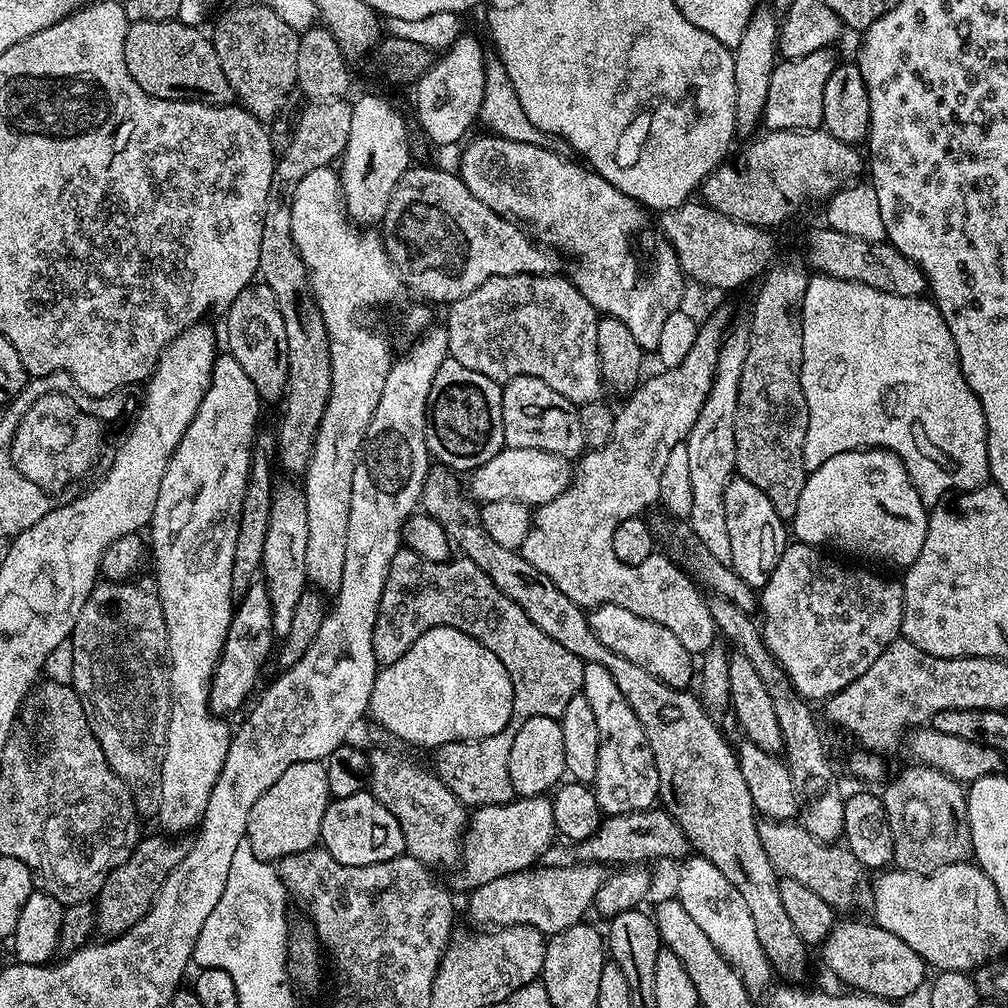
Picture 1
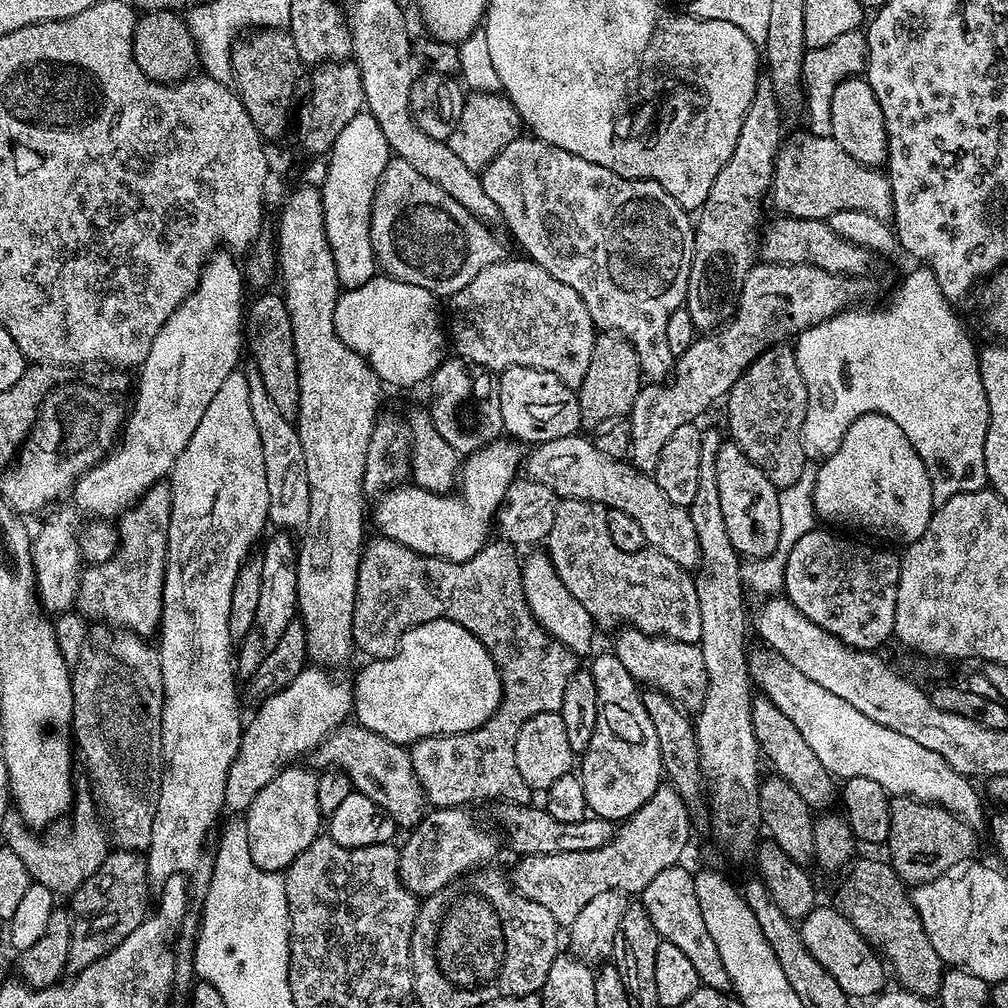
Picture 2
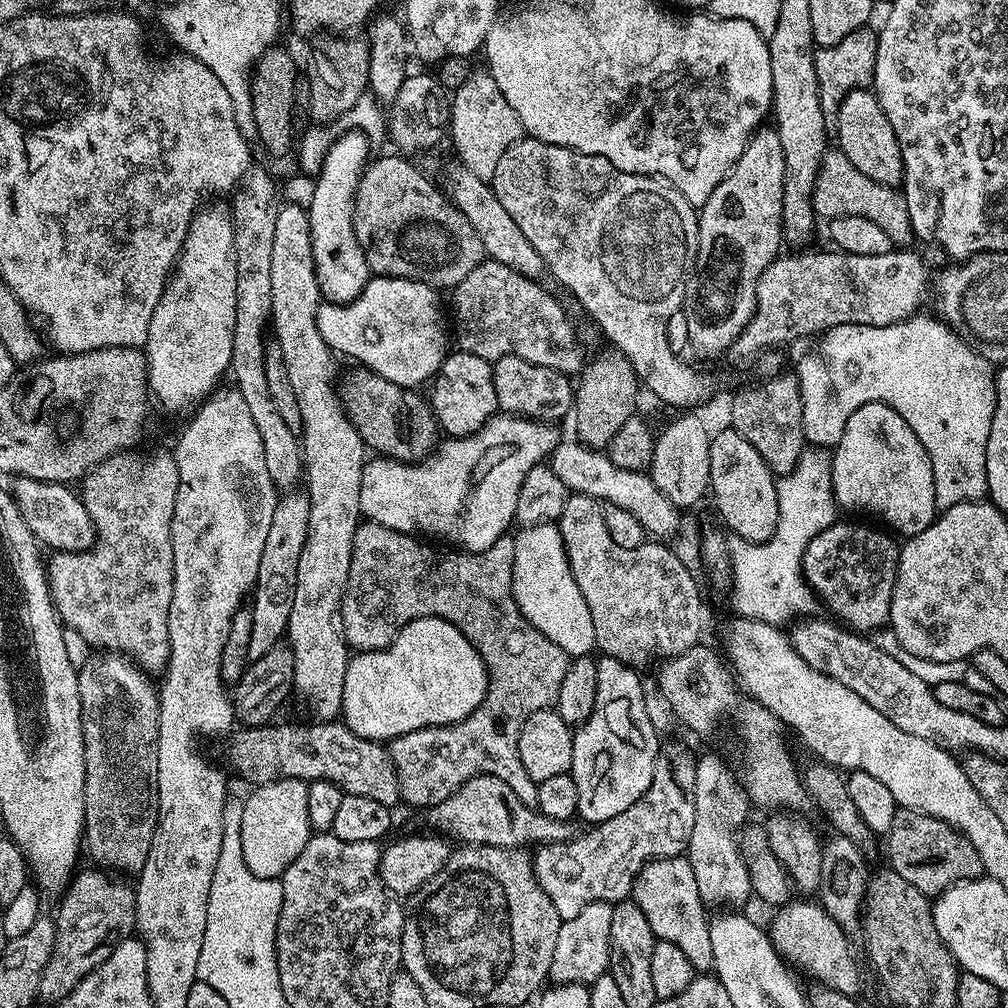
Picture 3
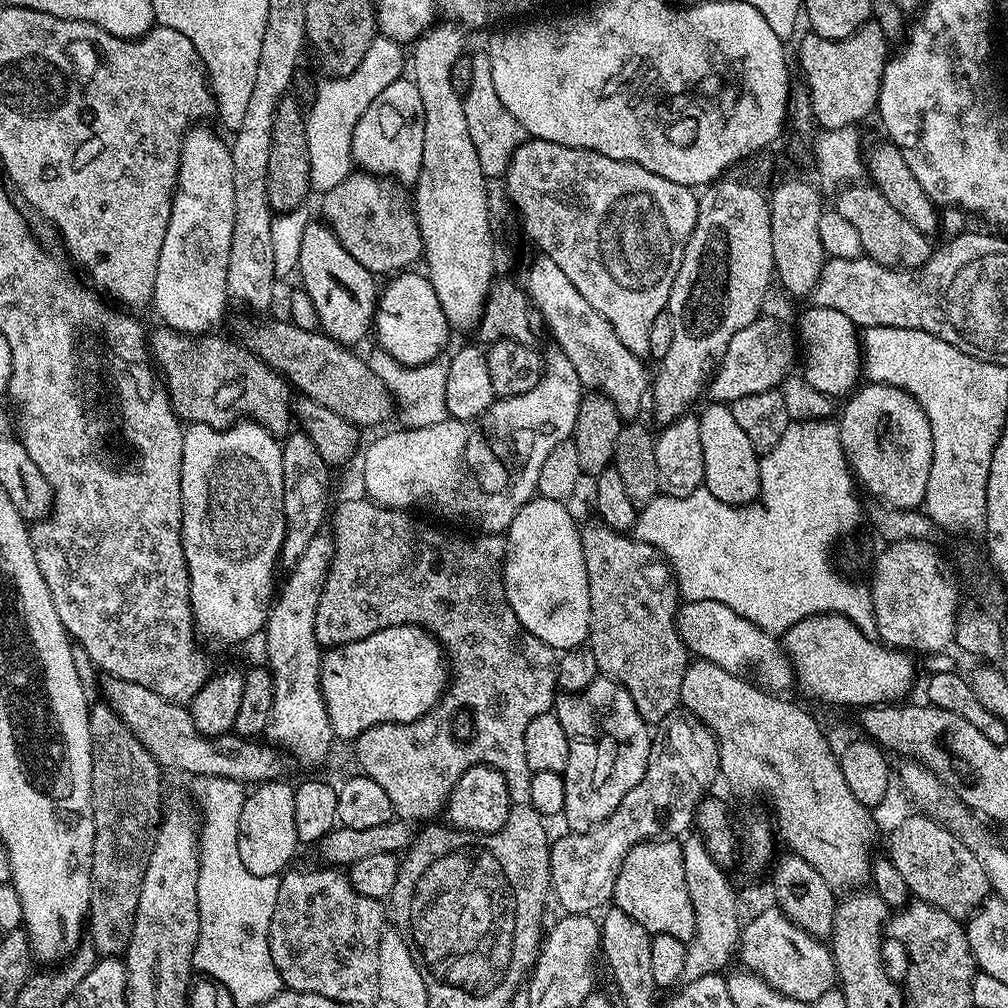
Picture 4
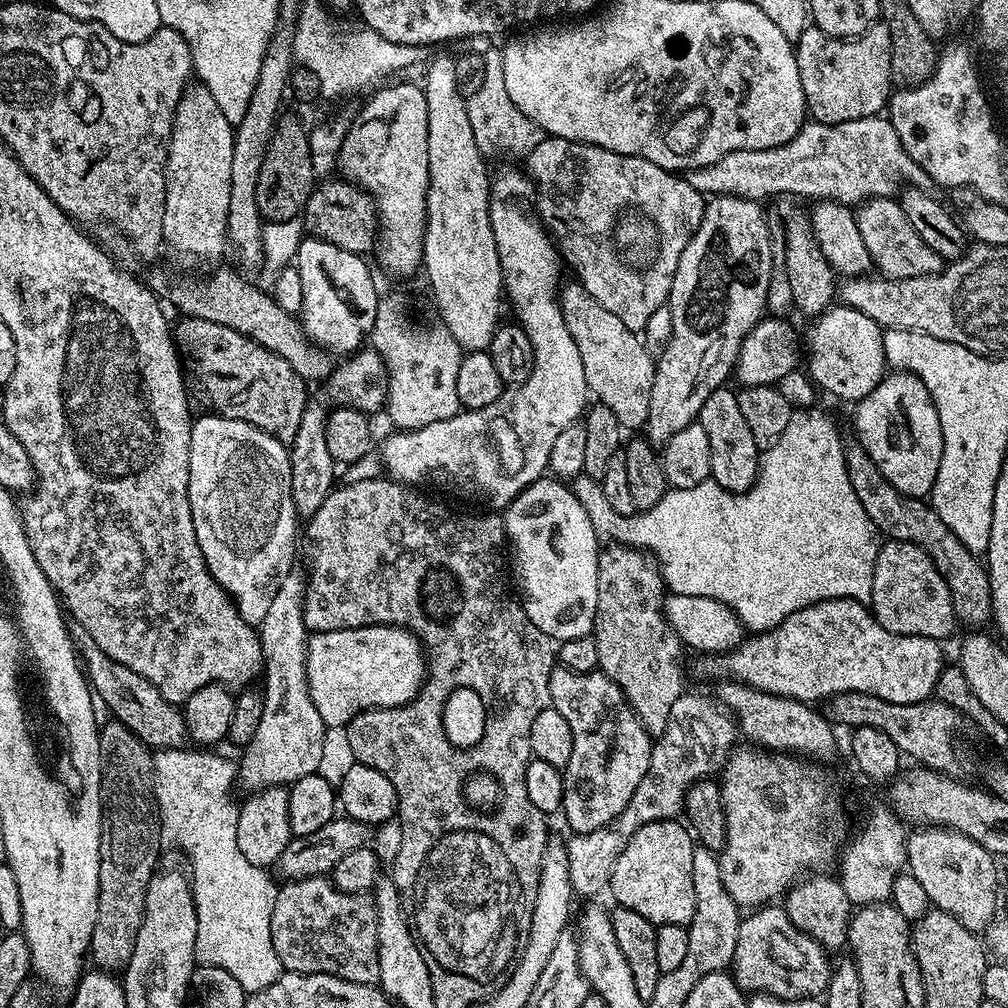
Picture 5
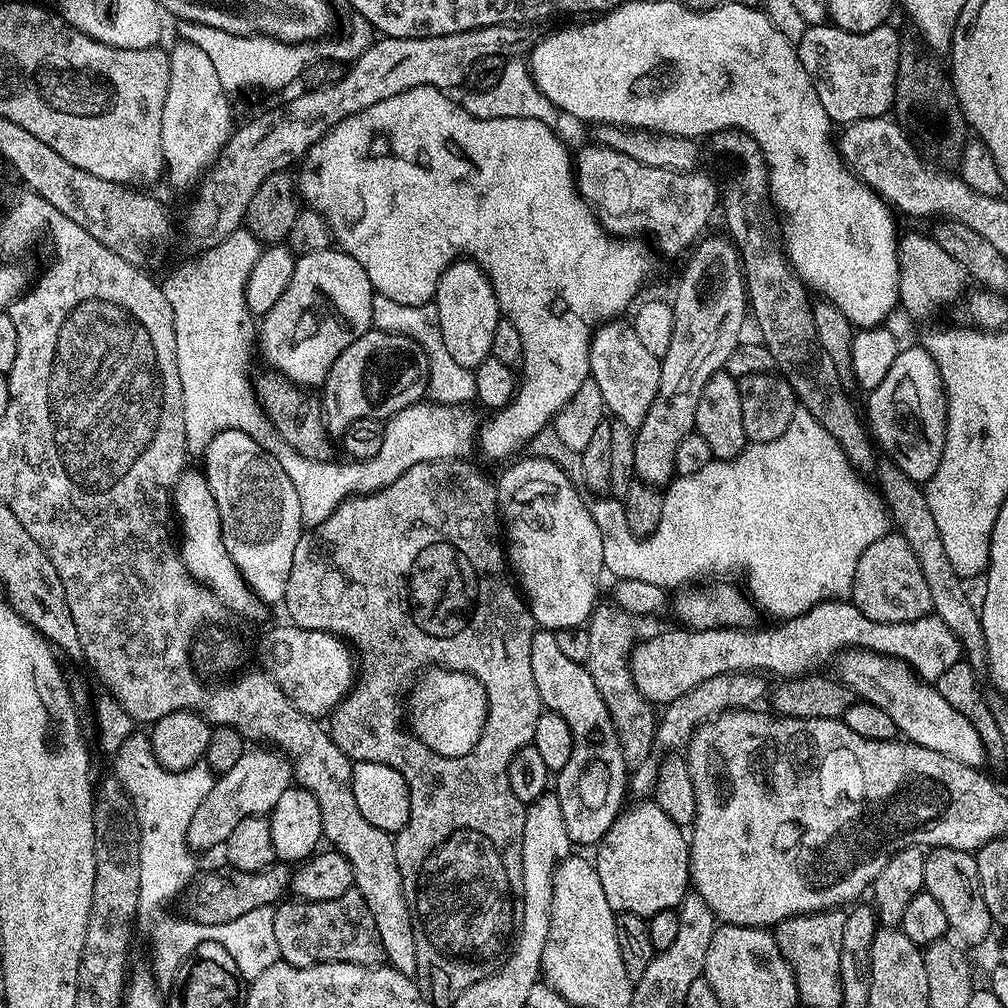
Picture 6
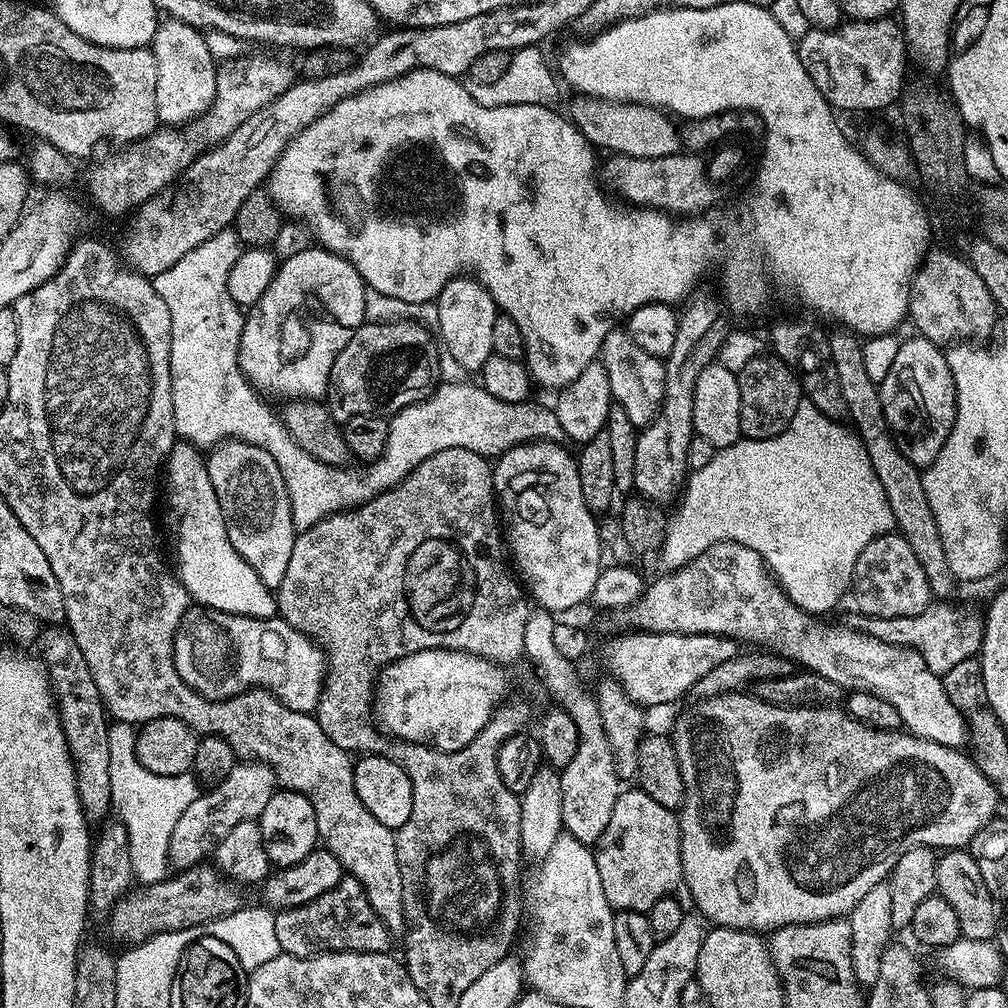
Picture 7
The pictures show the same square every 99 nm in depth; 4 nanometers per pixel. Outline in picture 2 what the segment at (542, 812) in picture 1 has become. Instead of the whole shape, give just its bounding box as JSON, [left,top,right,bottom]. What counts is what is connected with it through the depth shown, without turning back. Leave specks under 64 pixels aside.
[399,807,496,898]

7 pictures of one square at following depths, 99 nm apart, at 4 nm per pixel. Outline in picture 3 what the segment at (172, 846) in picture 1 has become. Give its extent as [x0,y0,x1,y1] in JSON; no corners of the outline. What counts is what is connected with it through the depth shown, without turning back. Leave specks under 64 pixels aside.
[36,870,136,1006]

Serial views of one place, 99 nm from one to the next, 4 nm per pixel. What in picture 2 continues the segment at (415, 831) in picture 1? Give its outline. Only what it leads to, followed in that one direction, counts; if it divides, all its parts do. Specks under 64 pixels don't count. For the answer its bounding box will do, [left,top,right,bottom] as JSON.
[310,722,426,830]

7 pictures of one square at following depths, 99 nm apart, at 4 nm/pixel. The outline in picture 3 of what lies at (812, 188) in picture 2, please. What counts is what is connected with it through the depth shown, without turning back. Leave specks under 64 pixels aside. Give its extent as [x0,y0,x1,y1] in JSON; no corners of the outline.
[812,150,914,246]

